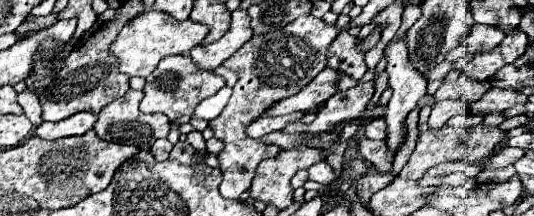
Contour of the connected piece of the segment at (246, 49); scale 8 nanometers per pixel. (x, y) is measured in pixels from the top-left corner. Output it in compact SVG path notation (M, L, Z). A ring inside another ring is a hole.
M302 16L280 30L252 36L252 40L248 40L236 54L232 54L222 64L238 74L238 82L234 86L234 94L228 106L224 108L220 118L210 122L214 136L224 142L224 148L218 154L222 170L220 194L224 198L238 200L240 194L250 188L258 164L282 152L280 146L248 138L244 132L246 126L258 120L276 102L300 92L300 88L304 88L310 80L318 76L318 72L326 68L326 52L332 40L336 40L338 32L340 30L336 26L328 26L320 18Z

